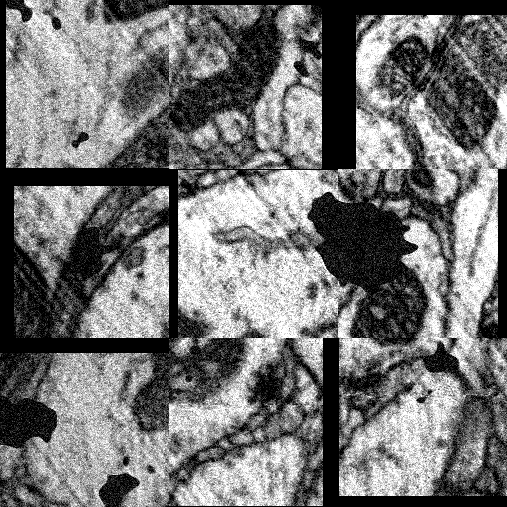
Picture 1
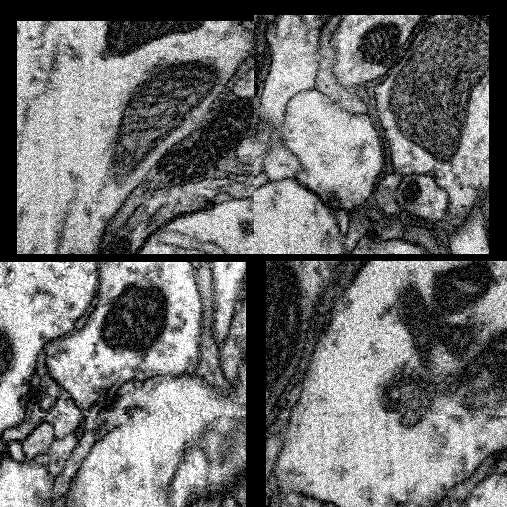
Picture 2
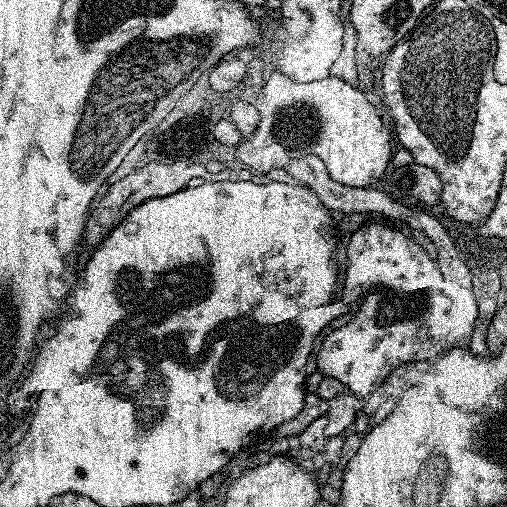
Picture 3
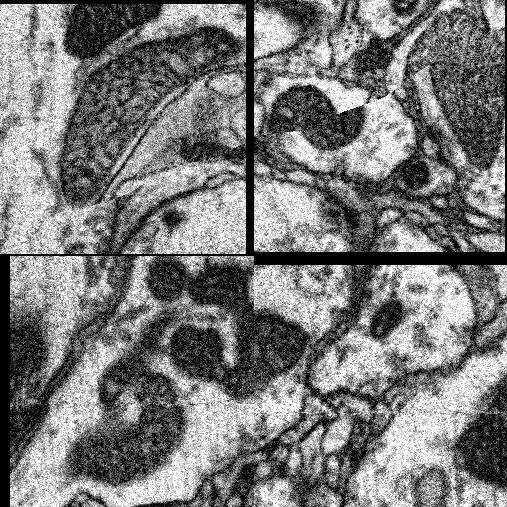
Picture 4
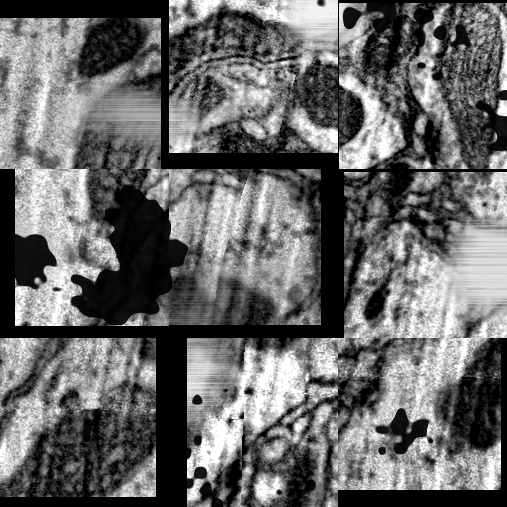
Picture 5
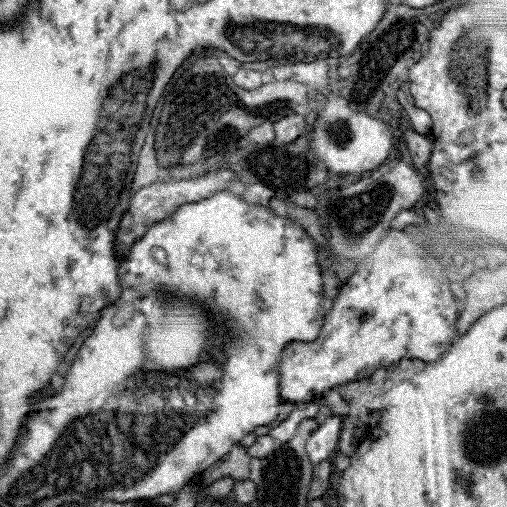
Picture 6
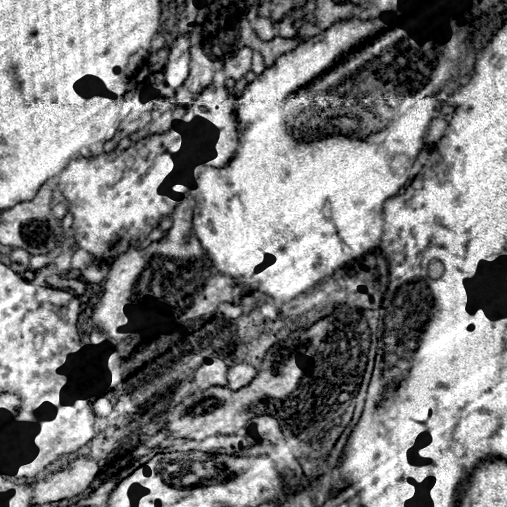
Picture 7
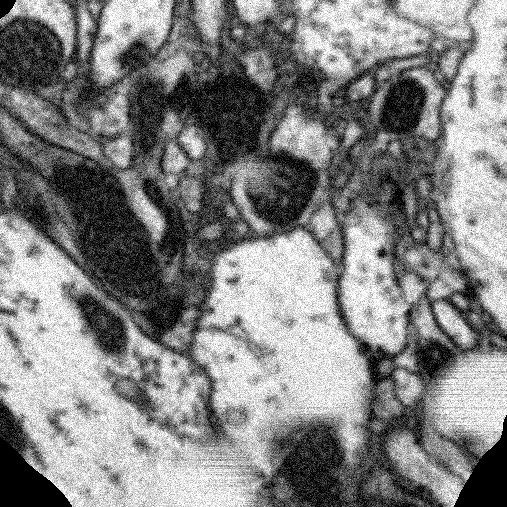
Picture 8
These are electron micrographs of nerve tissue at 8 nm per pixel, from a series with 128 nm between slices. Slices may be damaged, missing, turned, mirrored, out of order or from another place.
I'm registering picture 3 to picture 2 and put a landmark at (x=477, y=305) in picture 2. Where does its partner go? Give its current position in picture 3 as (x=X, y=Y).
(x=199, y=301)

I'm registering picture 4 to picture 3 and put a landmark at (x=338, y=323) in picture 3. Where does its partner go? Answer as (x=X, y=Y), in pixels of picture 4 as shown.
(x=338, y=332)

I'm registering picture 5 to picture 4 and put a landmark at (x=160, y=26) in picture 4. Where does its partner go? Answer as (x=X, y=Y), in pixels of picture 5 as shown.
(x=178, y=13)

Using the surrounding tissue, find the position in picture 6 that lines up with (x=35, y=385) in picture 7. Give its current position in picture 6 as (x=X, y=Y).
(x=474, y=125)

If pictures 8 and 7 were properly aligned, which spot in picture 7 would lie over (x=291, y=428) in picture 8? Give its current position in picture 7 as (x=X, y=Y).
(x=361, y=111)

